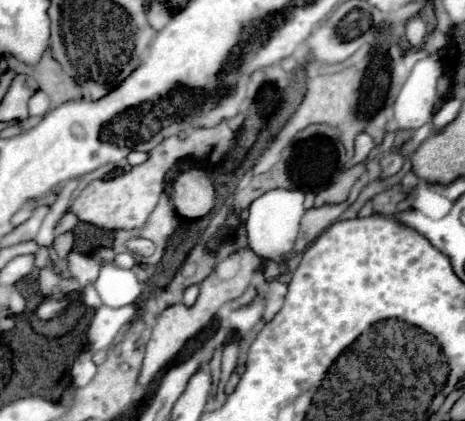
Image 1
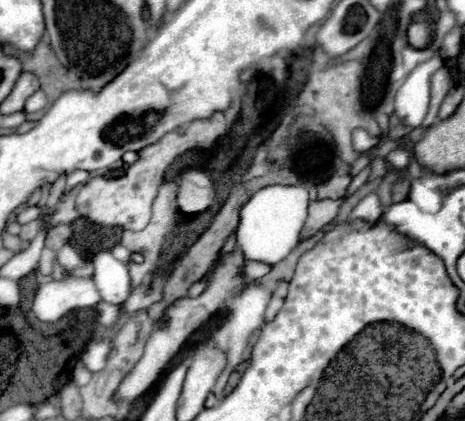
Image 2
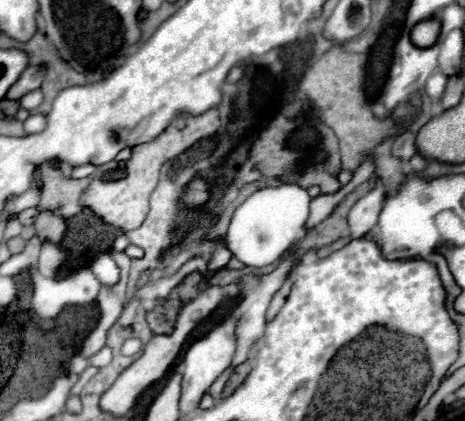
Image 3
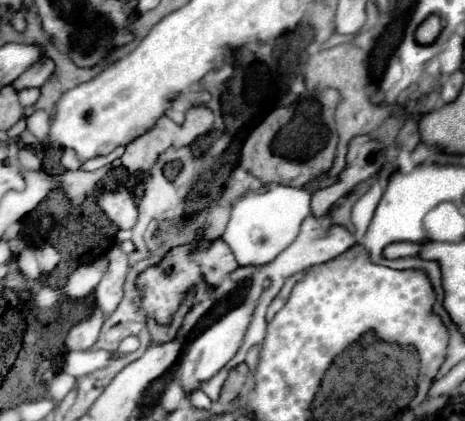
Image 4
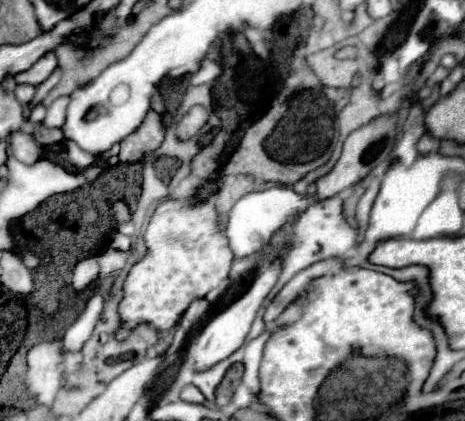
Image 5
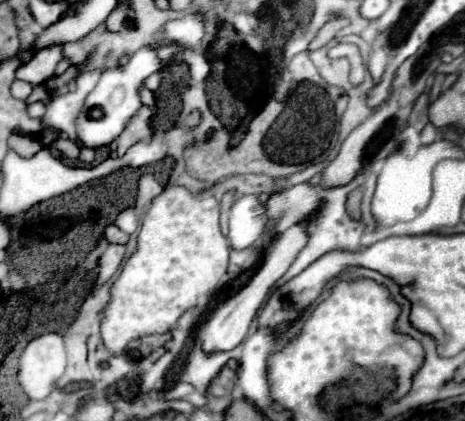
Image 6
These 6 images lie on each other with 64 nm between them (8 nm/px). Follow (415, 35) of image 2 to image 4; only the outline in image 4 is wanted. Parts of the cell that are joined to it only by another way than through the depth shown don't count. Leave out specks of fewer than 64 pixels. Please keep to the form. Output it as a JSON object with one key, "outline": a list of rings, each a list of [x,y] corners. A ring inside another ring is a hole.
{"outline":[[[430,16],[428,20],[424,20],[420,24],[420,28],[416,30],[416,40],[420,44],[432,44],[436,40],[436,36],[440,34],[442,26],[440,26],[440,18],[438,16]]]}

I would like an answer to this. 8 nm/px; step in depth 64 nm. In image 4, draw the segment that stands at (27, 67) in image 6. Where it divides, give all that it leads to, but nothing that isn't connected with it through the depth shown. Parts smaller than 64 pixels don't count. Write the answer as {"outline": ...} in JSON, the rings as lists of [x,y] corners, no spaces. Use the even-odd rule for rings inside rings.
{"outline":[[[42,58],[42,60],[38,60],[34,66],[30,66],[24,74],[20,74],[20,76],[12,82],[12,86],[14,86],[16,90],[32,88],[32,86],[40,88],[40,86],[44,86],[44,82],[52,76],[52,72],[54,72],[54,62],[52,62],[50,58]]]}

